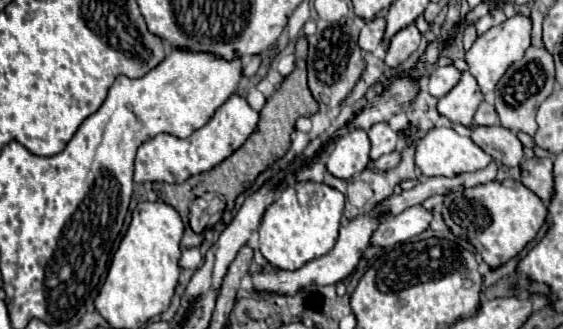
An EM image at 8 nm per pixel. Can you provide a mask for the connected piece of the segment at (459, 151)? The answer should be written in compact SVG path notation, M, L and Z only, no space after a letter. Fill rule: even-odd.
M430 128L416 144L416 166L424 176L456 176L462 172L476 172L486 168L492 158L478 148L468 136L460 136L452 128Z

